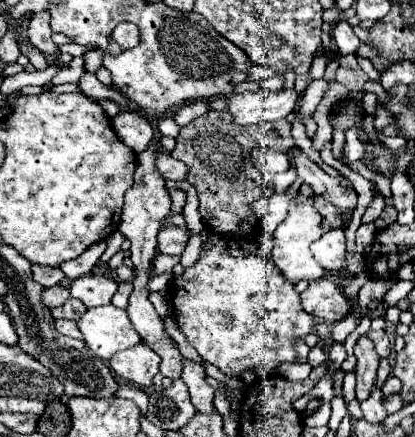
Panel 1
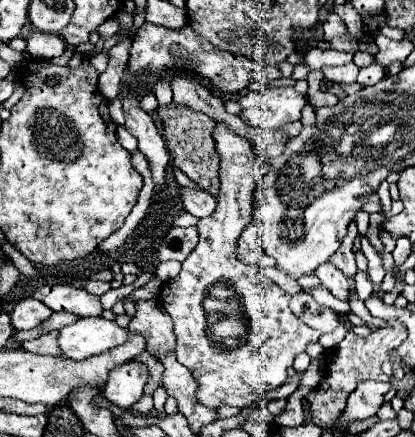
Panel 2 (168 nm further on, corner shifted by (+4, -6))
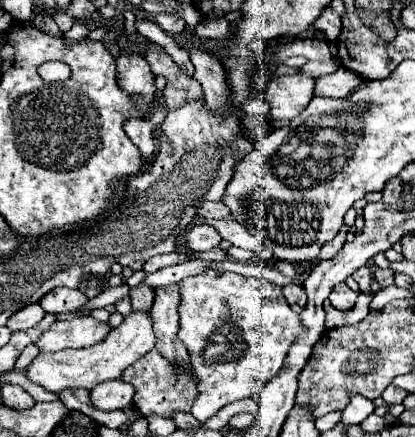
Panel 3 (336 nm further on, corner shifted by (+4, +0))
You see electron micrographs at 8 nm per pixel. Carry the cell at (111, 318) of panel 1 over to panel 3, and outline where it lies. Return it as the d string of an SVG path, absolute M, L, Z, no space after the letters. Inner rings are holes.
M92 315L56 321L48 331L44 331L38 339L40 351L60 351L60 349L80 349L100 343L112 331L110 323L102 323Z

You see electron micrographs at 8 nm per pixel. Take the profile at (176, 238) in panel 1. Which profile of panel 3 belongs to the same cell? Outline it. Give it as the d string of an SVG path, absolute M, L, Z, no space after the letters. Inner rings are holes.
M202 223L202 225L194 225L186 231L184 249L188 249L188 251L210 251L220 241L222 241L222 237L218 235L218 231L210 225Z

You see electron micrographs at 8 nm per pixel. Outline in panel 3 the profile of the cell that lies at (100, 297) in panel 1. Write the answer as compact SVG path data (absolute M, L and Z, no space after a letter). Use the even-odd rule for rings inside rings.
M60 287L52 289L42 297L42 309L46 313L68 313L68 311L78 311L86 301L88 297L82 291Z

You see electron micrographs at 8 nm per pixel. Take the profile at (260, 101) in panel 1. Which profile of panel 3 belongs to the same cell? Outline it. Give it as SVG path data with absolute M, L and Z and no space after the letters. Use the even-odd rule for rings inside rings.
M282 75L266 85L264 99L270 105L270 115L274 119L294 119L298 117L312 99L314 79L302 75Z

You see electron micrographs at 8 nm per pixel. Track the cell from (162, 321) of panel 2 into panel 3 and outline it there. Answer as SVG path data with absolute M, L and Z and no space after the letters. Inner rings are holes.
M138 285L130 291L130 299L132 299L132 309L134 311L150 313L150 309L154 305L154 289L150 289L146 285Z

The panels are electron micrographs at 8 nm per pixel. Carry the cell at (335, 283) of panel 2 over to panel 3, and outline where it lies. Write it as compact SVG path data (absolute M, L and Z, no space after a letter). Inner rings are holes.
M340 283L332 289L330 293L330 303L336 307L336 309L352 309L354 303L356 303L356 297L358 293L354 293L346 283Z

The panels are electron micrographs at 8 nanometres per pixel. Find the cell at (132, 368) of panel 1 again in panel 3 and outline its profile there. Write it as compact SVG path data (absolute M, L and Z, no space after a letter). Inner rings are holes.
M112 379L106 383L96 385L96 389L90 391L92 405L96 405L102 411L112 411L112 409L124 409L126 405L132 403L134 389L122 379Z

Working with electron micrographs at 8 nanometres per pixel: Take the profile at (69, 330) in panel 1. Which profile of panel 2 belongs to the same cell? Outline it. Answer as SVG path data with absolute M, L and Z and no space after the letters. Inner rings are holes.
M58 331L44 333L44 335L28 341L28 351L40 353L40 355L60 355L60 349L56 345L56 337L58 337Z

